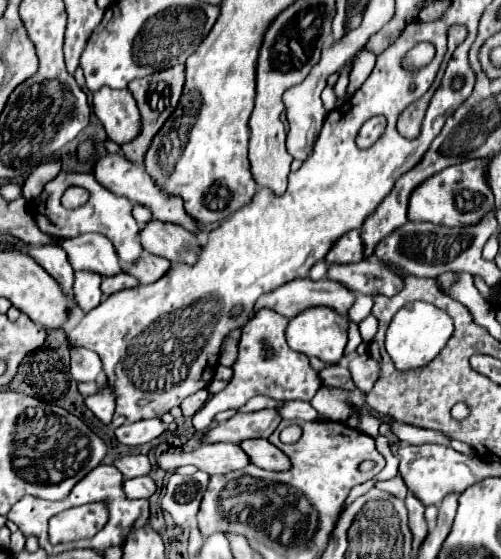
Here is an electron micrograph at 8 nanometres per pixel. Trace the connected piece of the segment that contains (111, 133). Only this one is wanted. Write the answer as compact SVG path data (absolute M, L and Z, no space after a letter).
M104 87L100 91L92 93L92 109L94 115L100 119L100 123L106 129L106 135L116 141L116 143L128 143L132 141L138 133L140 133L140 113L136 107L136 101L132 97L132 93L128 89L112 89L112 87Z

